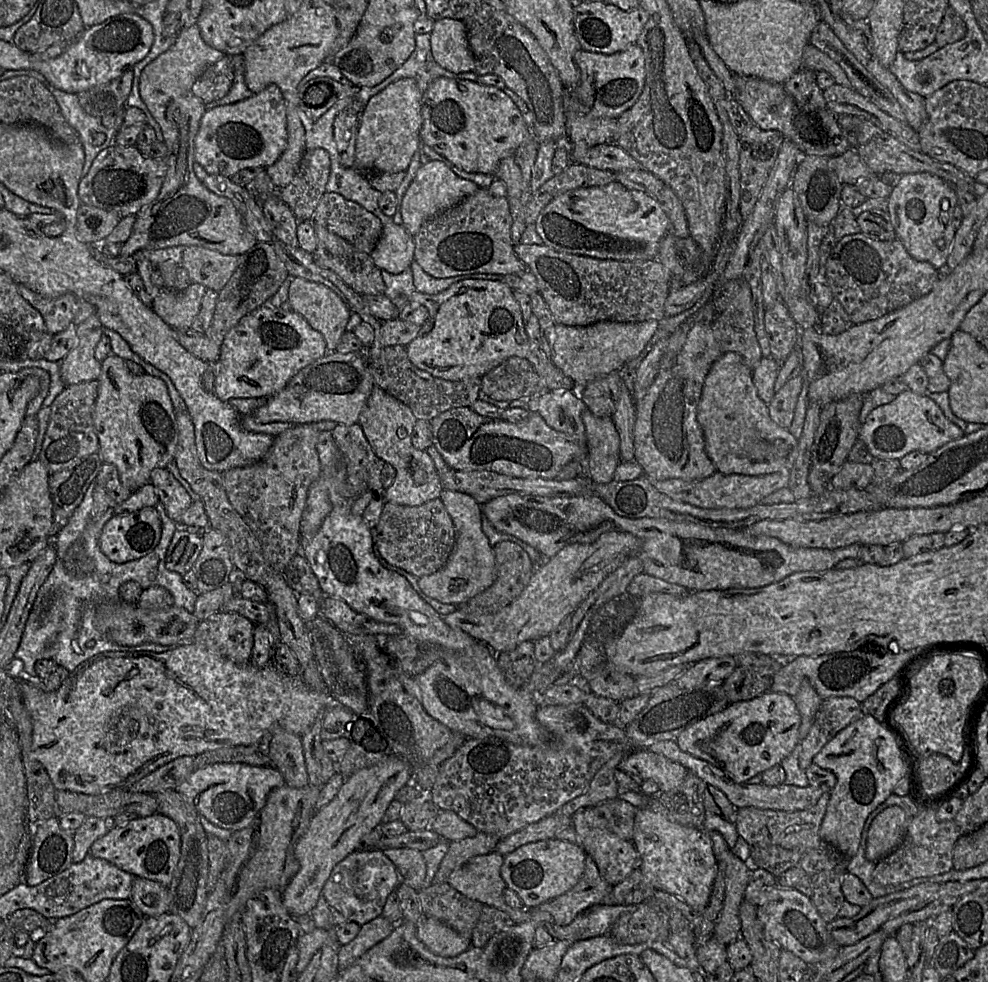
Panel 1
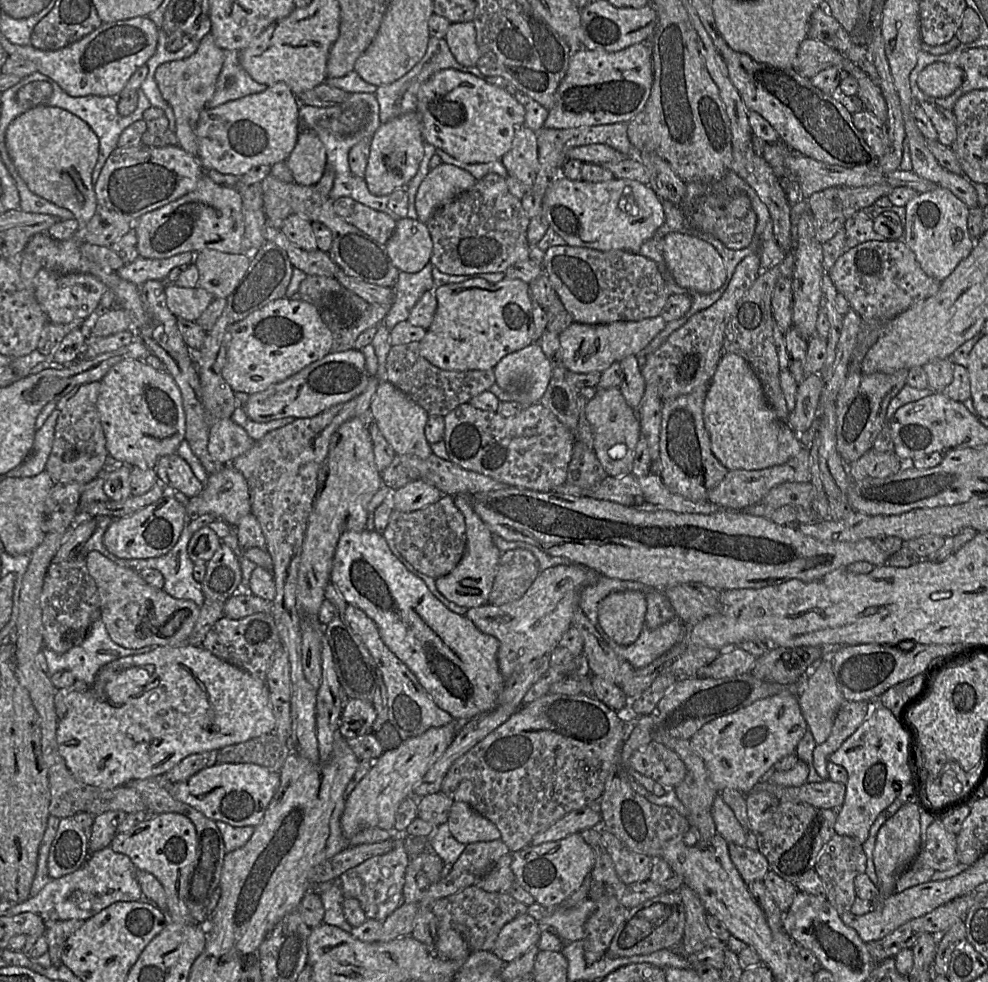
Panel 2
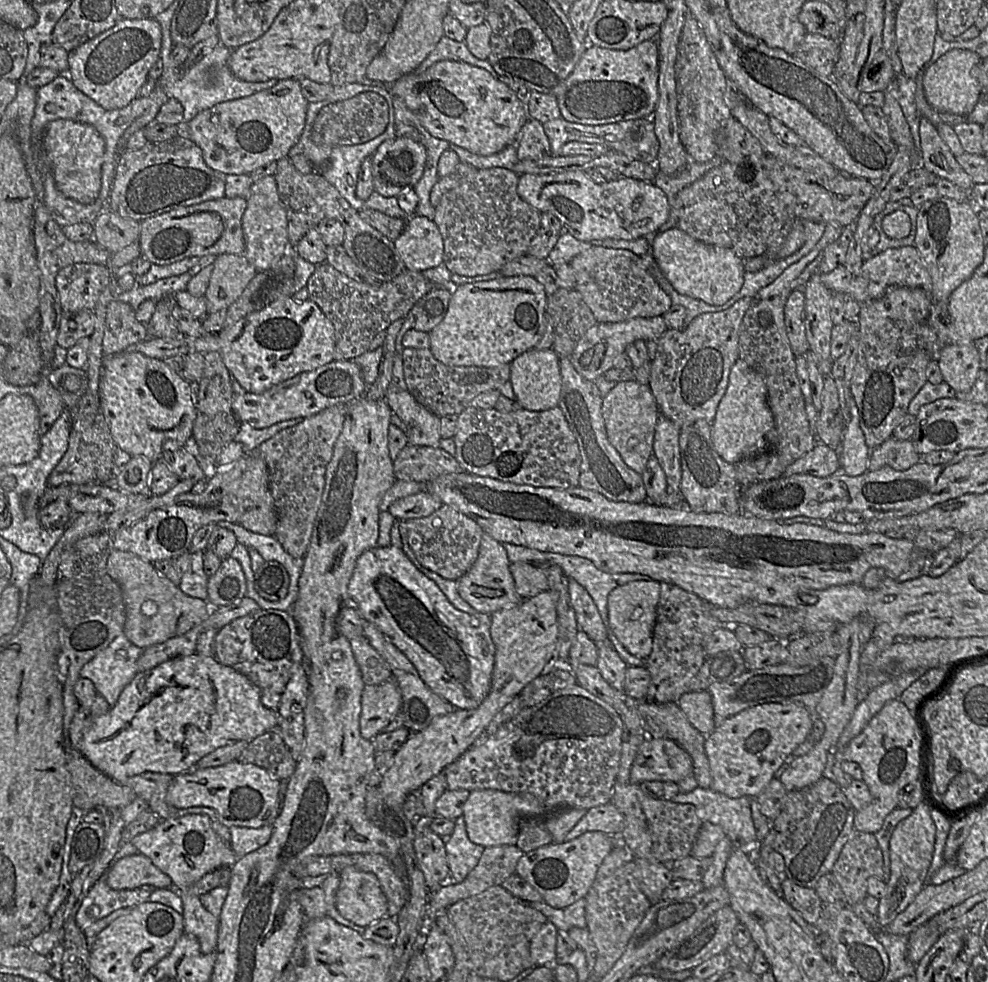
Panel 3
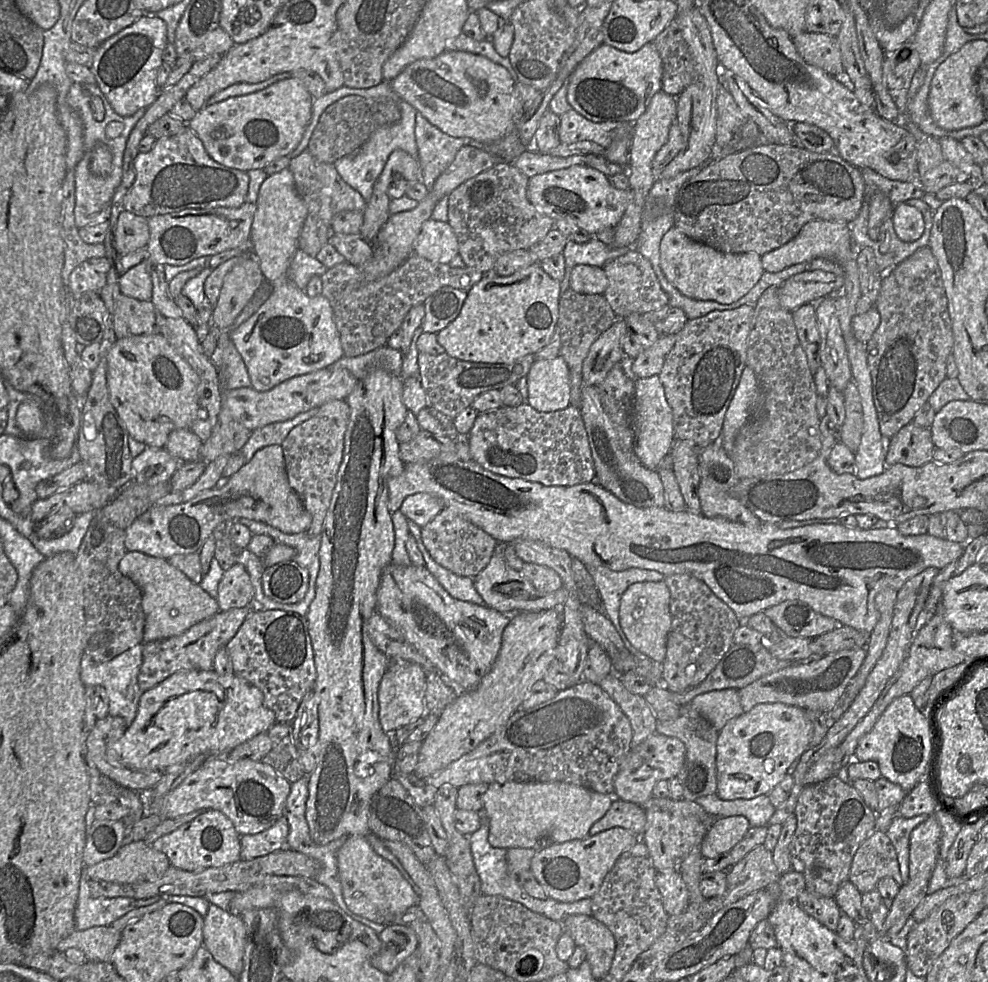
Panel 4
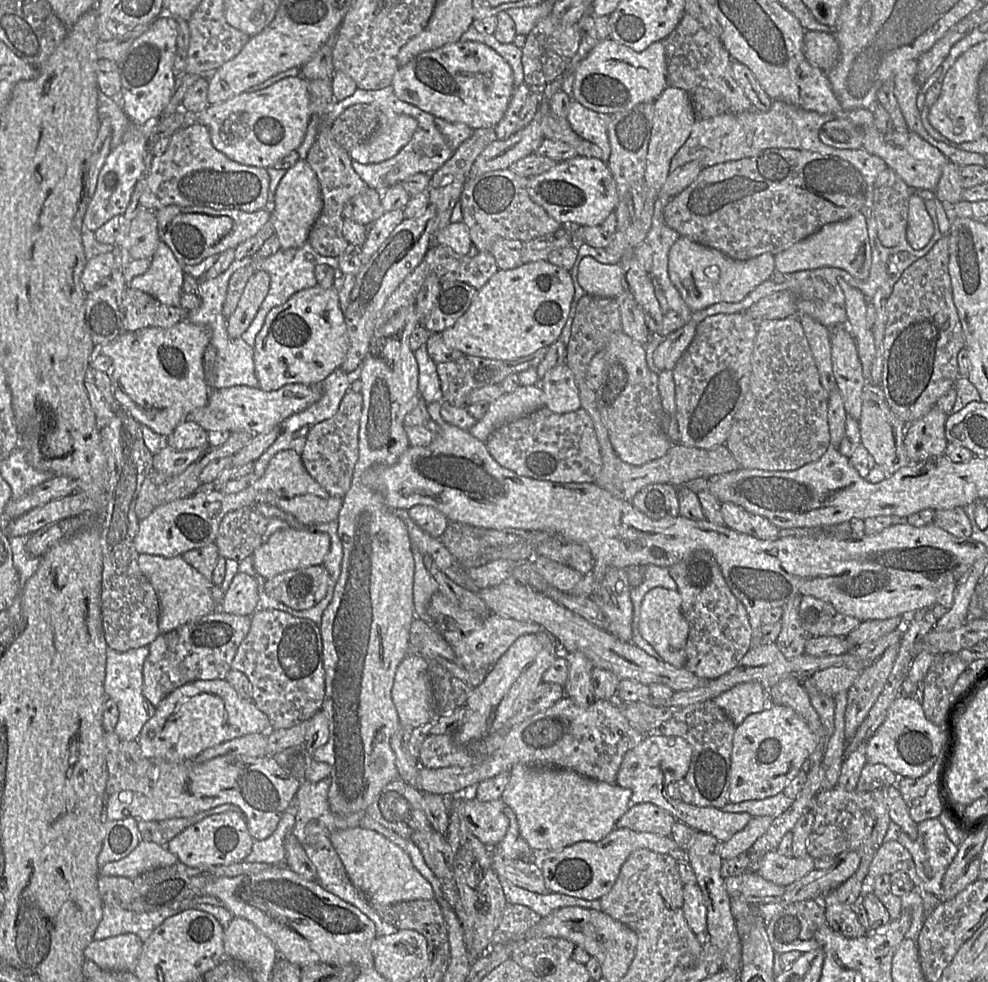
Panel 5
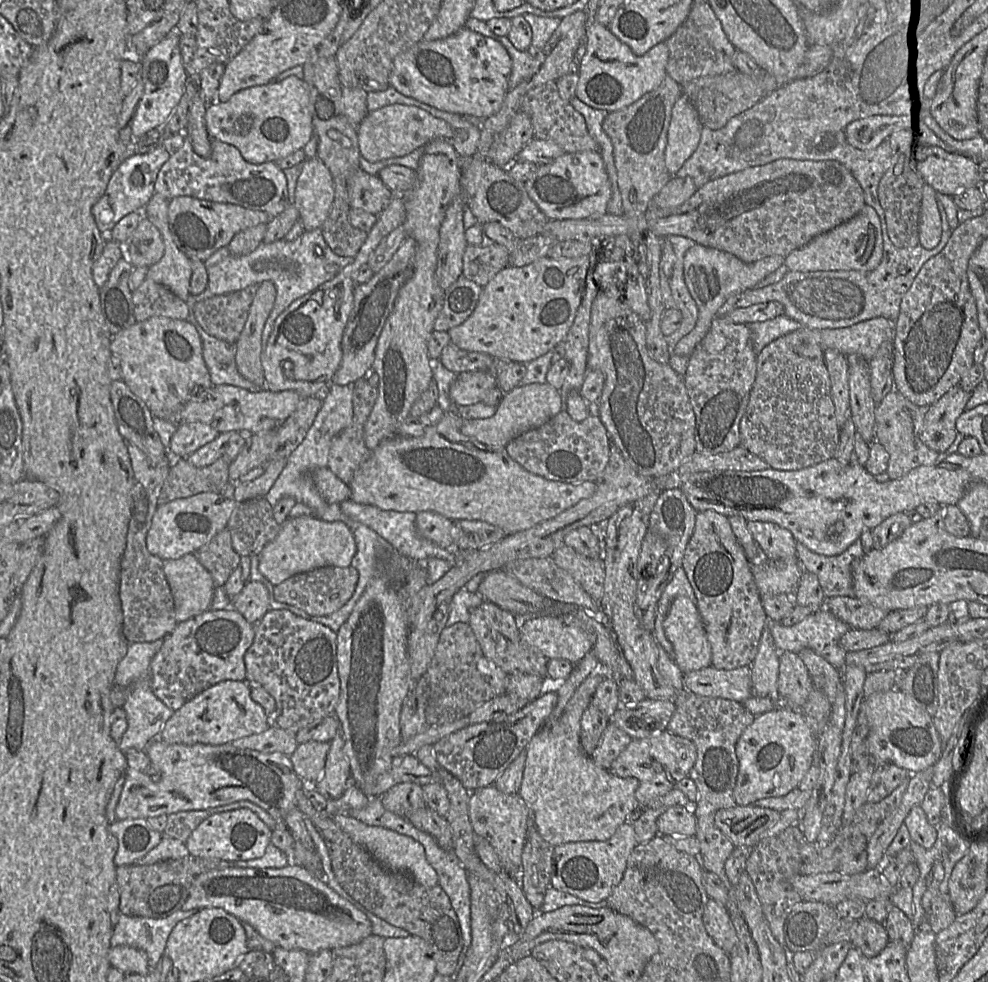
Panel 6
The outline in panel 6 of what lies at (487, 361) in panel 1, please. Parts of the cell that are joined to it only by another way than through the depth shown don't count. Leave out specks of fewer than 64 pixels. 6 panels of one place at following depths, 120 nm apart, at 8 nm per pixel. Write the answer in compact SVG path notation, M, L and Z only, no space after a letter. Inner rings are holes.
M589 256L581 258L542 257L521 267L507 265L483 288L472 314L460 325L451 328L451 343L460 349L483 352L495 359L526 364L553 350L567 335L575 319L586 288Z

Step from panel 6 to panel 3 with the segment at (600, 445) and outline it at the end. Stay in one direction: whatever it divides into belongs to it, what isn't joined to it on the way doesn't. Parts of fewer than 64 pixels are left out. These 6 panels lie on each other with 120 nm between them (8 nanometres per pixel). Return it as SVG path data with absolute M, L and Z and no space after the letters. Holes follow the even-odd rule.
M469 405L458 415L457 430L453 439L456 446L453 456L463 470L469 473L536 487L566 489L578 486L581 453L577 440L559 407L543 411L521 408L513 412L501 412L496 408L485 409Z

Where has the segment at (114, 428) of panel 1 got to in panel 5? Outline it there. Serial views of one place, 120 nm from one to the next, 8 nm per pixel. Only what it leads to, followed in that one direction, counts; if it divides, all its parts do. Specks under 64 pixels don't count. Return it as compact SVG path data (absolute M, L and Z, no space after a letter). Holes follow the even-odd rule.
M180 321L168 329L148 327L122 332L113 341L99 347L99 352L112 360L112 368L107 374L111 379L115 399L137 423L167 438L180 423L187 420L191 412L205 406L208 401L211 389L205 381L203 353L209 341L209 330Z

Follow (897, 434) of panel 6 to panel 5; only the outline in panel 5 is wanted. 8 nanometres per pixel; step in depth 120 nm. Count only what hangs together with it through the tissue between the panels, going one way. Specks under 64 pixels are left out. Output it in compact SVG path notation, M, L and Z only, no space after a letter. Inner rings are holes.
M866 384L862 392L862 410L858 419L861 445L874 458L876 465L882 468L888 476L904 466L912 464L904 446L904 435L907 424L900 420L889 408L881 387Z

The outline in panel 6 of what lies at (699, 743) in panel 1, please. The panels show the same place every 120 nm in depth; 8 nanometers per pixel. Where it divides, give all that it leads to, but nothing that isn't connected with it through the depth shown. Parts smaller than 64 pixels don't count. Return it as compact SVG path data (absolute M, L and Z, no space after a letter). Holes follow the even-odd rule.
M777 706L757 715L735 745L739 764L733 794L736 804L750 806L757 800L784 796L796 789L813 764L815 750L815 737L800 711Z

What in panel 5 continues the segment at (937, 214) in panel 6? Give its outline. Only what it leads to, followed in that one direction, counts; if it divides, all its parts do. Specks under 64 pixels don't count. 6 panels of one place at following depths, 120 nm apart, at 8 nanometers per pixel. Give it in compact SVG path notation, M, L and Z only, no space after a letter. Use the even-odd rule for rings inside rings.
M917 194L909 198L906 239L914 249L925 248L934 234L934 224L925 200Z

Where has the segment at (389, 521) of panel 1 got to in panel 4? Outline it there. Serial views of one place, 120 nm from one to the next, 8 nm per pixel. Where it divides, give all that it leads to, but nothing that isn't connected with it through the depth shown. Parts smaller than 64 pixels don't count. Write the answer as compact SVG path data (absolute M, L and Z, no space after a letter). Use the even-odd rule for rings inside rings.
M444 508L429 523L421 527L421 540L435 562L451 572L474 578L489 563L497 541L480 527L457 514L450 508Z

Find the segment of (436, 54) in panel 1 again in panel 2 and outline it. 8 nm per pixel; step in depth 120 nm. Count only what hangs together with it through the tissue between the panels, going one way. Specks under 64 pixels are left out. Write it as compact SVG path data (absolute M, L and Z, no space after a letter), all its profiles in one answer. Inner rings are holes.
M473 22L451 23L444 39L459 64L467 67L477 65L479 48Z

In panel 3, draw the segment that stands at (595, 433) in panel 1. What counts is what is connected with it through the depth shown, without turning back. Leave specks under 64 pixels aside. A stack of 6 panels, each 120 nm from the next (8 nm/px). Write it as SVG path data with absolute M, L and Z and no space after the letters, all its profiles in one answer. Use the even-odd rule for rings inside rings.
M620 381L603 398L602 415L608 440L632 470L642 473L653 454L655 427L660 410L648 384Z

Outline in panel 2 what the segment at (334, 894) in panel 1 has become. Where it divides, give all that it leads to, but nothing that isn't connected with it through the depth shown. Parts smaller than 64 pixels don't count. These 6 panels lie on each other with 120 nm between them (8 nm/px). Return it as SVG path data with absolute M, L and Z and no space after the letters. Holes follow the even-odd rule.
M394 835L392 840L395 842L392 850L348 869L337 880L344 898L356 898L367 919L384 921L403 901L404 875L409 864L409 854L405 848L405 835Z

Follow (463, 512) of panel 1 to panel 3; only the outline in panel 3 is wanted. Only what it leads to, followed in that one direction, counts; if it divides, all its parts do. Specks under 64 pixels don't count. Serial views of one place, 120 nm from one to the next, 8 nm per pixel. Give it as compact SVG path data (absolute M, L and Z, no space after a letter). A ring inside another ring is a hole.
M483 533L479 553L471 568L457 580L459 595L477 612L492 614L498 610L522 602L515 590L515 583L510 572L510 561L503 544Z

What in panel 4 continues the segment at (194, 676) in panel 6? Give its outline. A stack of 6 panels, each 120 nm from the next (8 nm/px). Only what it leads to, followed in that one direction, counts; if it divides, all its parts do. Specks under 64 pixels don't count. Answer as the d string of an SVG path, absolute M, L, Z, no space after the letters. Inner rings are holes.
M246 606L218 611L179 635L143 643L142 663L138 674L138 684L141 690L144 692L154 687L178 671L213 670L214 657L217 652L225 648L247 616L255 609L252 606Z

